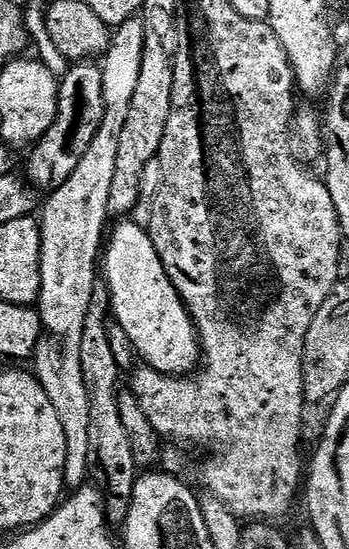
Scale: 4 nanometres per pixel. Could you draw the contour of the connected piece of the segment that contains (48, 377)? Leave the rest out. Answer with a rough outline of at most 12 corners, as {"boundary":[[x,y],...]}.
{"boundary":[[143,18],[102,56],[102,125],[43,200],[34,374],[90,479],[82,325],[98,281]]}

